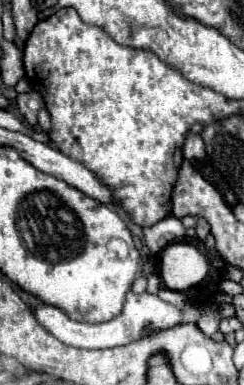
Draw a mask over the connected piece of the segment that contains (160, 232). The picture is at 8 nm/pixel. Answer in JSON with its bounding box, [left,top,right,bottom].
[141,215,187,255]

